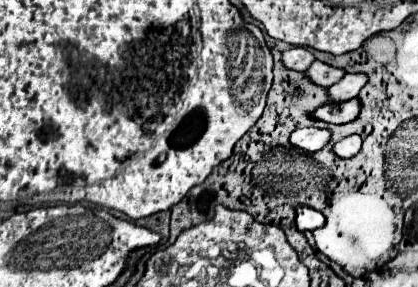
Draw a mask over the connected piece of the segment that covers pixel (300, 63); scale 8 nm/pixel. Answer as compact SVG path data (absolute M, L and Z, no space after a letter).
M291 48L291 50L283 52L283 64L291 70L305 72L313 64L313 60L315 60L315 56L307 48Z

